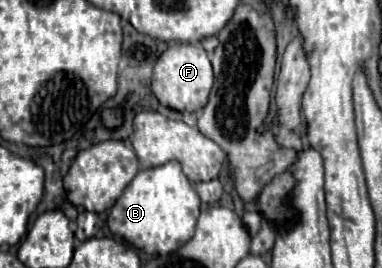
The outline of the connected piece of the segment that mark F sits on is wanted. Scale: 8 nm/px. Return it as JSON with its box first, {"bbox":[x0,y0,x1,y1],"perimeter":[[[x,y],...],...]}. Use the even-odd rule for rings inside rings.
{"bbox":[152,43,212,111],"perimeter":[[[172,43],[168,49],[158,57],[152,75],[152,93],[158,101],[176,111],[198,111],[206,105],[208,93],[212,89],[212,65],[208,53],[202,49],[200,43]]]}

